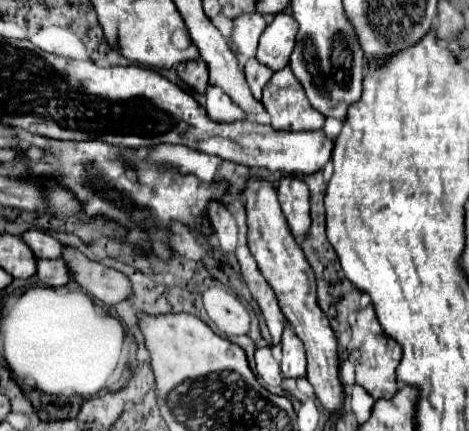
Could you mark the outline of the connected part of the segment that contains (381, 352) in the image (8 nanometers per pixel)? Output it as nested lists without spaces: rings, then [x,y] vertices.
[[[373,306],[357,312],[355,324],[351,326],[351,342],[347,344],[347,360],[355,366],[355,382],[363,386],[375,400],[393,398],[399,390],[395,370],[401,362],[401,346],[383,332]]]

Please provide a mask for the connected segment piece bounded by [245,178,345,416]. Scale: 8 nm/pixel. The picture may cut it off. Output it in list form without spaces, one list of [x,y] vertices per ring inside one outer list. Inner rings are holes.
[[[259,178],[249,180],[247,190],[247,224],[249,224],[249,250],[253,258],[259,264],[261,274],[277,294],[279,306],[287,320],[291,322],[291,328],[299,336],[299,340],[305,344],[307,350],[307,380],[315,390],[317,400],[329,414],[337,414],[343,410],[345,402],[345,390],[339,380],[339,356],[337,356],[337,338],[331,330],[329,320],[321,312],[317,304],[317,284],[313,270],[309,268],[309,262],[305,260],[305,254],[301,252],[301,246],[293,236],[289,234],[289,224],[285,224],[285,216],[281,216],[281,208],[277,204],[277,192],[275,188]]]

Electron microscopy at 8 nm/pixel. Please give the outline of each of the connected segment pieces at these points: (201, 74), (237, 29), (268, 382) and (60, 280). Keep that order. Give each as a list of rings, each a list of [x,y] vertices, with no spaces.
[[[191,60],[191,62],[179,64],[179,66],[177,66],[177,74],[179,74],[179,78],[181,78],[185,84],[189,84],[195,92],[205,94],[209,70],[207,70],[207,64],[205,64],[203,60]]]
[[[251,12],[251,14],[239,14],[233,18],[233,30],[229,36],[229,42],[233,48],[237,48],[237,52],[243,58],[253,58],[257,44],[259,44],[259,36],[263,34],[267,22],[261,14]]]
[[[263,346],[255,350],[255,372],[265,386],[279,386],[281,384],[281,368],[279,362],[273,358],[271,348]]]
[[[63,258],[37,260],[37,276],[45,286],[65,286],[71,280],[71,272]]]

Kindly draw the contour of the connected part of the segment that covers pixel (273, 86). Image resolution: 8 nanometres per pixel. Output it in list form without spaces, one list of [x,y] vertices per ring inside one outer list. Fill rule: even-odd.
[[[289,66],[275,72],[265,84],[261,102],[271,116],[271,126],[277,130],[321,130],[325,124],[325,116],[311,108]]]

